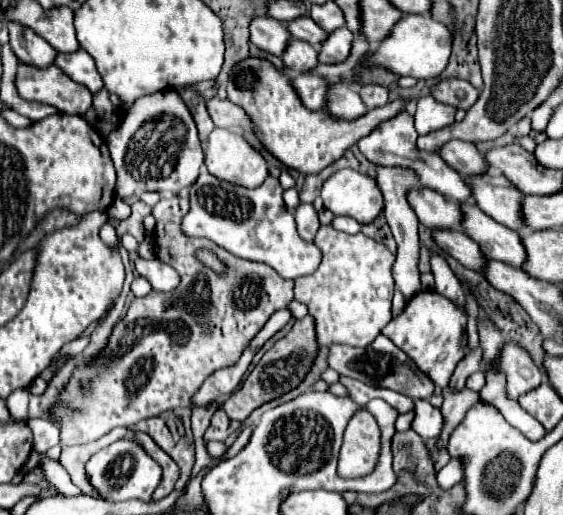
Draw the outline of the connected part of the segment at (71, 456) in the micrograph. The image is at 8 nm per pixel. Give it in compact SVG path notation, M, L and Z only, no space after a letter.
M115 427L111 429L107 435L103 435L101 439L93 441L93 443L85 443L85 445L75 445L75 447L63 447L59 463L67 469L71 481L80 488L83 494L93 498L102 499L98 492L89 484L87 475L85 475L85 463L89 461L89 457L97 451L101 451L103 447L111 445L113 441L117 441L119 437L123 437L125 433L129 433L123 427Z

